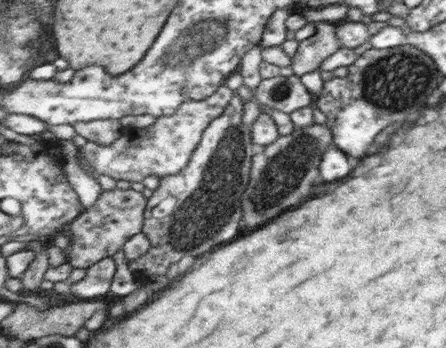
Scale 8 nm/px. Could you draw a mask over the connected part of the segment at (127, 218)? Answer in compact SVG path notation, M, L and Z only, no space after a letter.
M113 189L104 191L100 201L93 207L85 209L77 219L70 223L72 242L67 251L67 261L73 267L89 269L102 259L111 258L115 251L121 249L132 237L138 234L145 221L146 199L131 189L121 191Z

